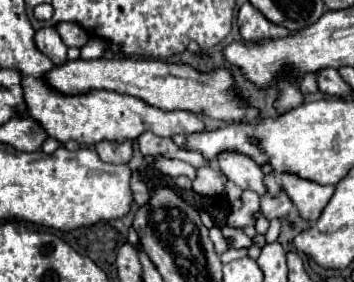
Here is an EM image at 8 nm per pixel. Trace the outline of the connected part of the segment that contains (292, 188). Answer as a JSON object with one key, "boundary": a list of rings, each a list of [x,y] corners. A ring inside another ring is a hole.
{"boundary":[[[288,173],[280,175],[280,185],[288,193],[288,197],[292,199],[300,217],[310,223],[318,221],[322,209],[326,207],[326,203],[334,195],[332,185],[318,185],[314,181],[306,181],[296,175],[288,175]]]}

